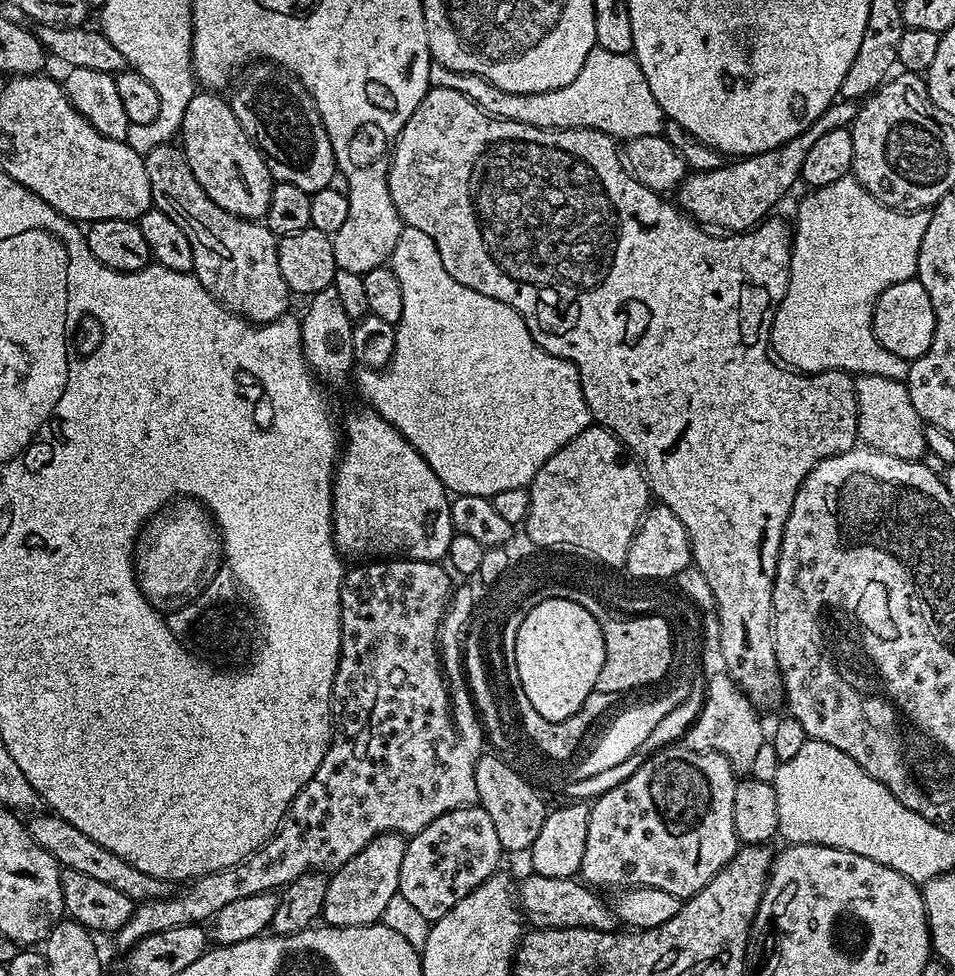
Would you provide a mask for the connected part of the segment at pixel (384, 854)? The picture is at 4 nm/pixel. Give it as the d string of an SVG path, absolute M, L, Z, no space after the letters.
M384 832L368 840L350 862L331 873L326 890L326 902L322 913L325 925L334 928L366 926L377 923L383 917L390 898L400 891L400 867L404 857L406 840L398 832Z

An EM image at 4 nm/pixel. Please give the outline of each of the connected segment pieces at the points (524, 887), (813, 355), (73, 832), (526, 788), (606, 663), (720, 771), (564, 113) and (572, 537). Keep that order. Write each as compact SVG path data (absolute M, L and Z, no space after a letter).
M528 874L528 877L518 884L518 907L523 919L527 923L529 920L532 928L593 928L603 932L617 931L615 912L595 894L597 895L587 883L576 878Z
M851 174L838 178L821 188L812 188L809 193L809 196L801 198L800 205L796 208L796 229L793 227L790 232L788 283L783 285L782 292L784 292L784 297L778 300L770 316L771 351L781 365L787 366L789 369L801 374L842 372L845 374L855 374L856 376L881 376L882 378L903 381L908 374L909 361L898 358L898 354L890 354L890 350L886 350L874 338L874 334L872 333L872 305L876 303L876 299L882 294L882 290L886 290L892 284L915 277L916 259L918 258L918 250L924 237L924 231L928 225L929 213L924 210L897 210L889 208L886 204L880 204L857 182L855 176Z
M33 815L27 821L28 833L32 835L34 842L38 842L38 846L42 846L42 850L46 850L46 854L53 856L61 868L78 870L78 874L86 874L86 878L106 882L106 886L114 886L114 890L126 894L126 898L130 898L134 902L161 900L164 896L172 895L173 881L142 874L142 870L138 870L138 866L130 866L130 862L126 862L122 858L118 858L118 854L106 850L106 846L98 846L98 842L94 842L94 838L86 838L86 834L82 834L82 830L78 830L61 816L40 815Z
M481 754L474 766L474 786L478 786L478 804L490 814L494 831L505 853L527 853L538 834L549 809L544 808L544 800L539 791L526 778L519 776L500 754Z
M599 618L604 643L602 670L598 670L596 686L604 686L604 692L619 694L656 684L664 675L669 675L668 634L660 620L613 621Z
M667 746L653 752L644 759L634 774L626 778L625 781L622 781L620 785L614 786L609 792L602 793L589 807L589 825L586 827L585 850L582 853L579 875L589 885L595 886L597 889L612 888L611 890L627 890L630 888L657 888L658 890L666 890L666 894L674 894L681 898L692 896L698 890L705 888L710 882L710 878L718 870L724 868L730 858L736 853L738 841L733 822L733 800L737 783L737 773L733 772L731 766L726 762L726 758L722 758L716 752L699 752L693 748L683 746Z
M599 46L593 47L591 54L582 62L574 82L566 82L566 86L562 86L558 90L546 90L534 94L503 92L498 86L486 82L486 78L465 72L455 72L435 62L430 66L428 82L434 88L458 90L458 94L462 94L470 102L474 102L483 112L487 112L495 119L522 122L535 128L593 128L623 142L639 136L661 135L662 128L660 127L666 124L664 111L660 109L654 96L650 94L650 88L646 86L644 75L635 59L631 55L611 52Z
M599 426L586 427L570 443L557 450L548 463L540 467L528 485L528 516L522 531L539 544L541 549L554 543L585 548L586 554L605 557L609 562L624 560L628 541L636 532L636 525L646 511L644 496L648 482L635 459L630 458L618 437Z

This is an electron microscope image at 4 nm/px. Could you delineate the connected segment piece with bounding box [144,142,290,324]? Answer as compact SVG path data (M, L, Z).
M172 142L160 144L144 156L146 178L150 178L150 194L154 207L162 210L162 214L170 214L170 218L174 218L174 222L182 226L182 234L190 238L190 250L194 254L192 272L198 282L222 307L228 308L236 316L241 316L243 320L250 320L253 324L268 324L271 320L280 319L289 311L290 293L278 270L278 237L271 232L267 223L238 218L222 210L222 206L210 202L202 186L198 186L198 178L194 178L190 166L184 161L183 151L174 145Z

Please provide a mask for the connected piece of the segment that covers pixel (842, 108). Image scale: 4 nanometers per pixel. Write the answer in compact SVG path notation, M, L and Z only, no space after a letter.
M837 99L813 124L785 144L759 152L756 156L724 162L718 169L693 171L685 175L678 185L679 207L701 225L711 226L716 230L748 230L759 225L771 213L768 211L779 202L780 195L792 183L800 180L800 167L814 138L818 138L826 130L848 128L856 119L857 111L857 101Z

